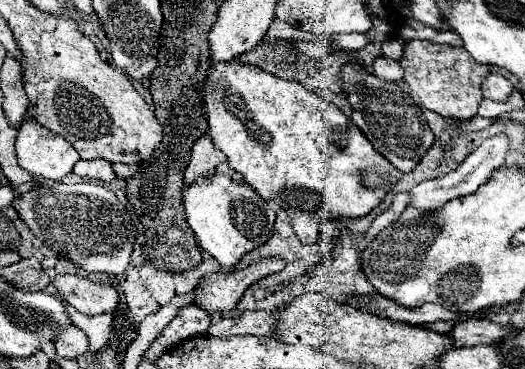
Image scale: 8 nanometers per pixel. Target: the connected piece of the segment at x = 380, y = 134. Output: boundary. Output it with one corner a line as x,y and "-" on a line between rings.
355,60
343,64
341,78
343,78
343,92
347,96
349,106
353,108
351,114
353,124
365,134
365,138
373,144
373,148
383,158
387,158
399,172
413,170
433,144
433,134
425,124
421,108
415,106
413,98
397,82
373,76

